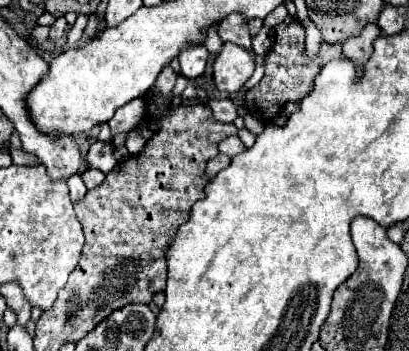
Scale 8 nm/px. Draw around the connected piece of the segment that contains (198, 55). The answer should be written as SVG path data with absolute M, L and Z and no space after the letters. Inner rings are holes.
M195 43L195 47L187 45L187 49L181 51L179 55L179 63L181 63L181 73L187 79L195 79L205 71L205 63L207 63L207 49L201 43Z

